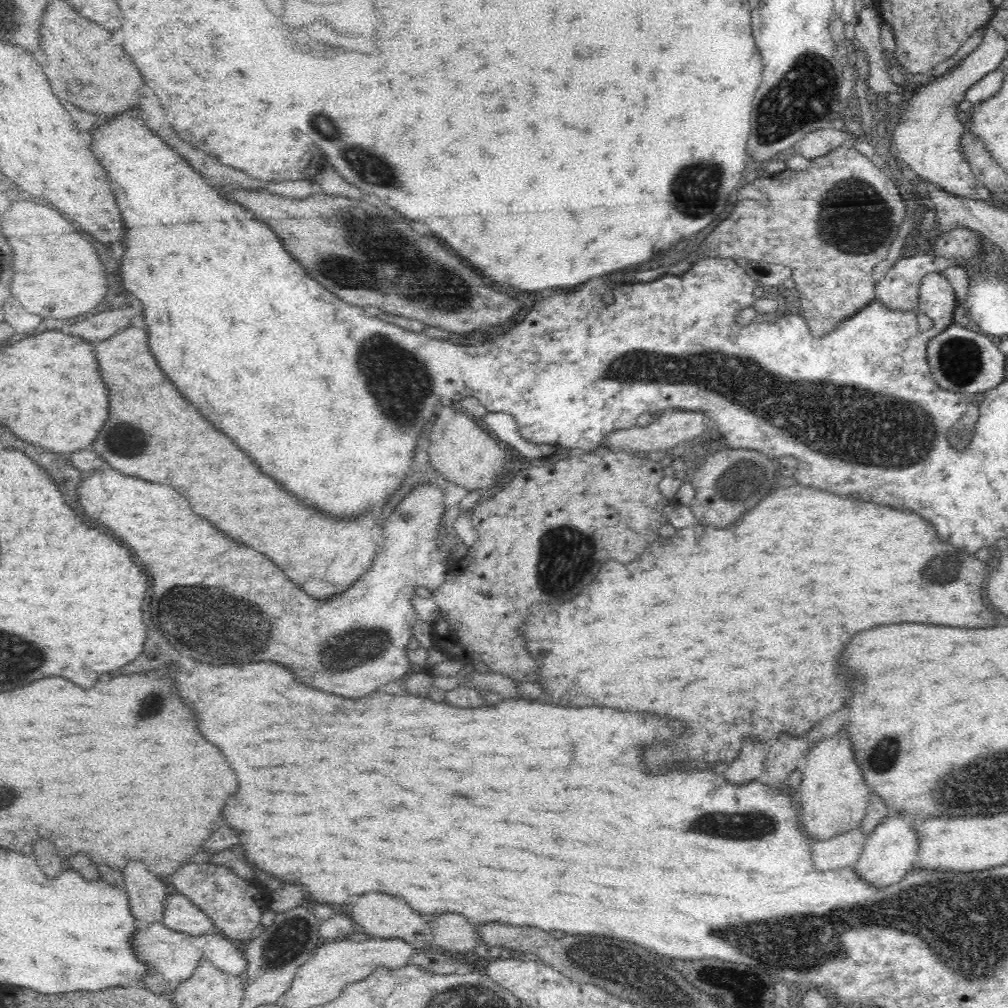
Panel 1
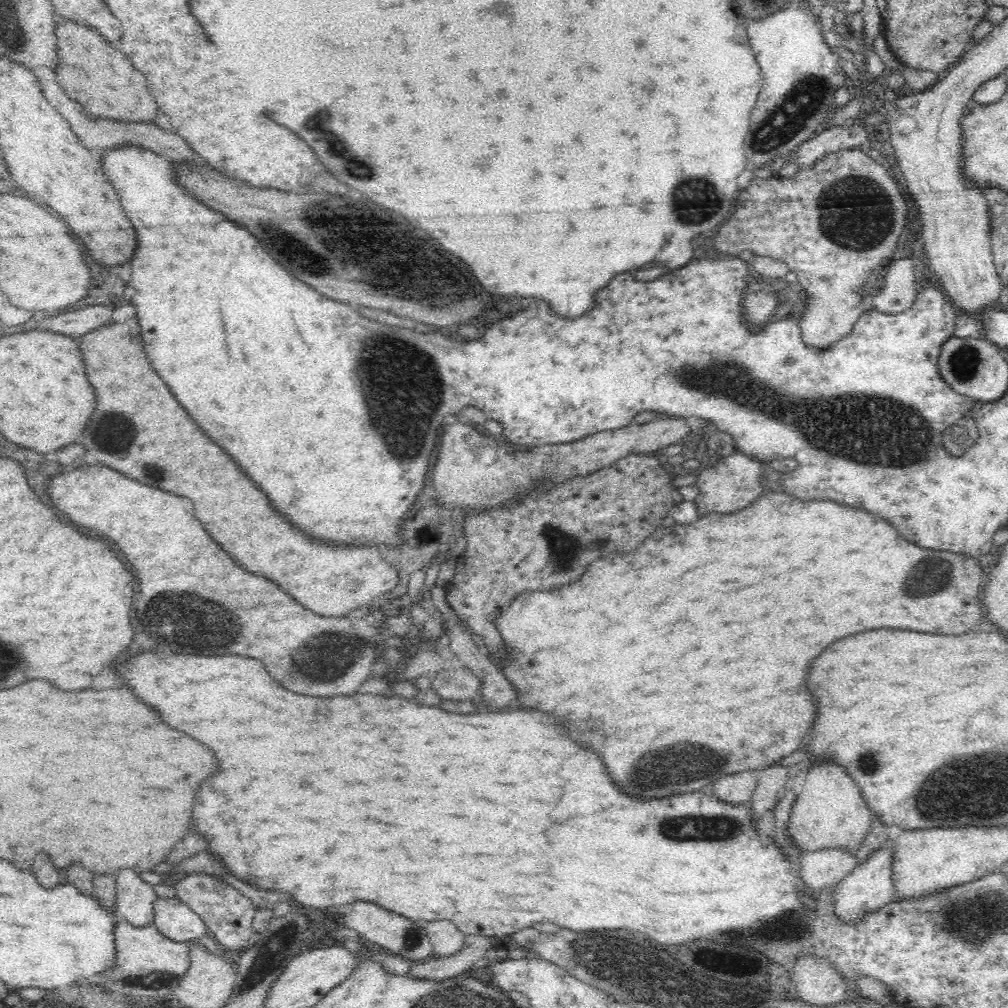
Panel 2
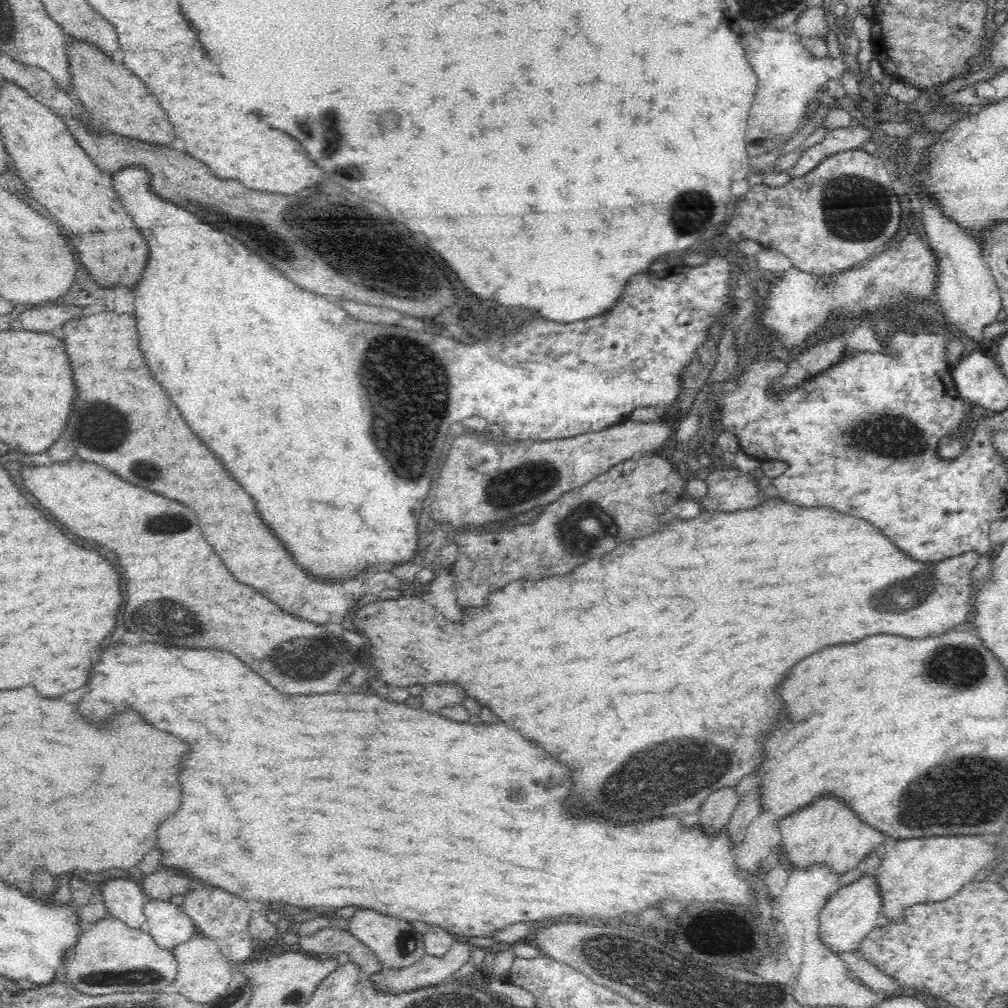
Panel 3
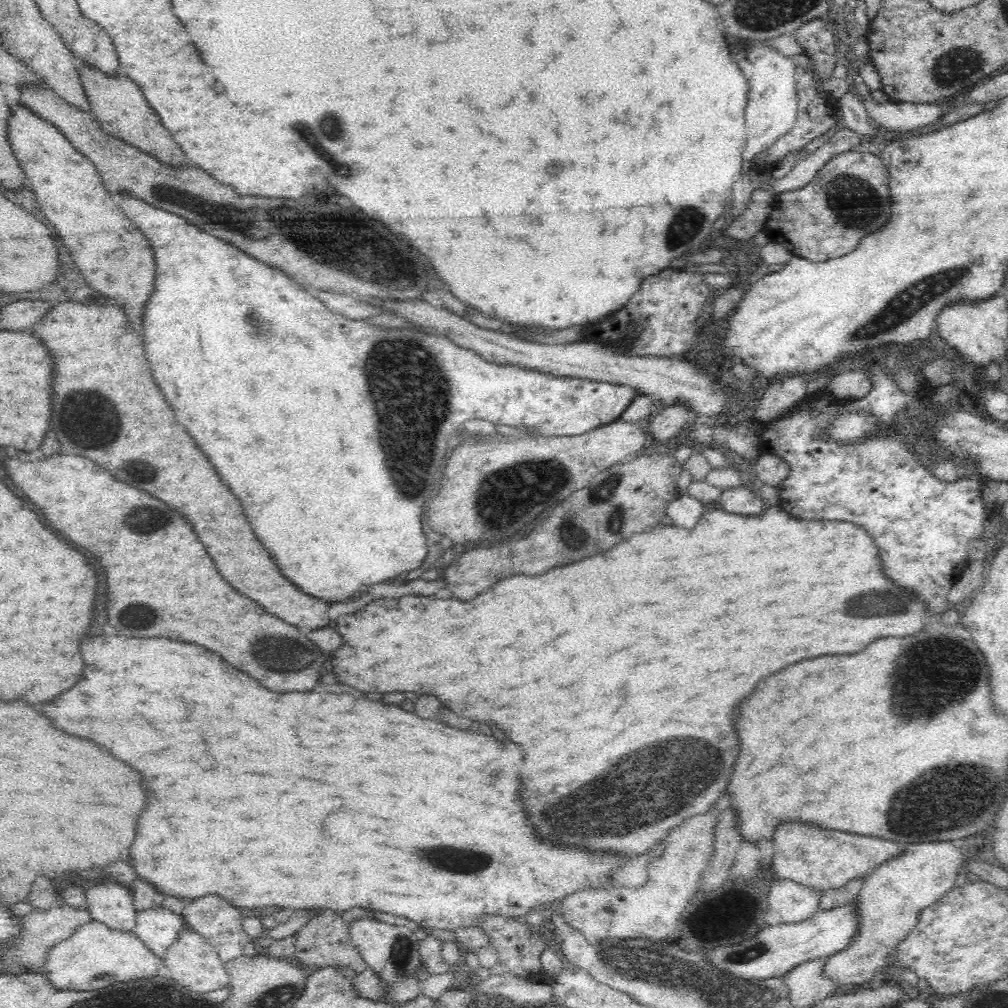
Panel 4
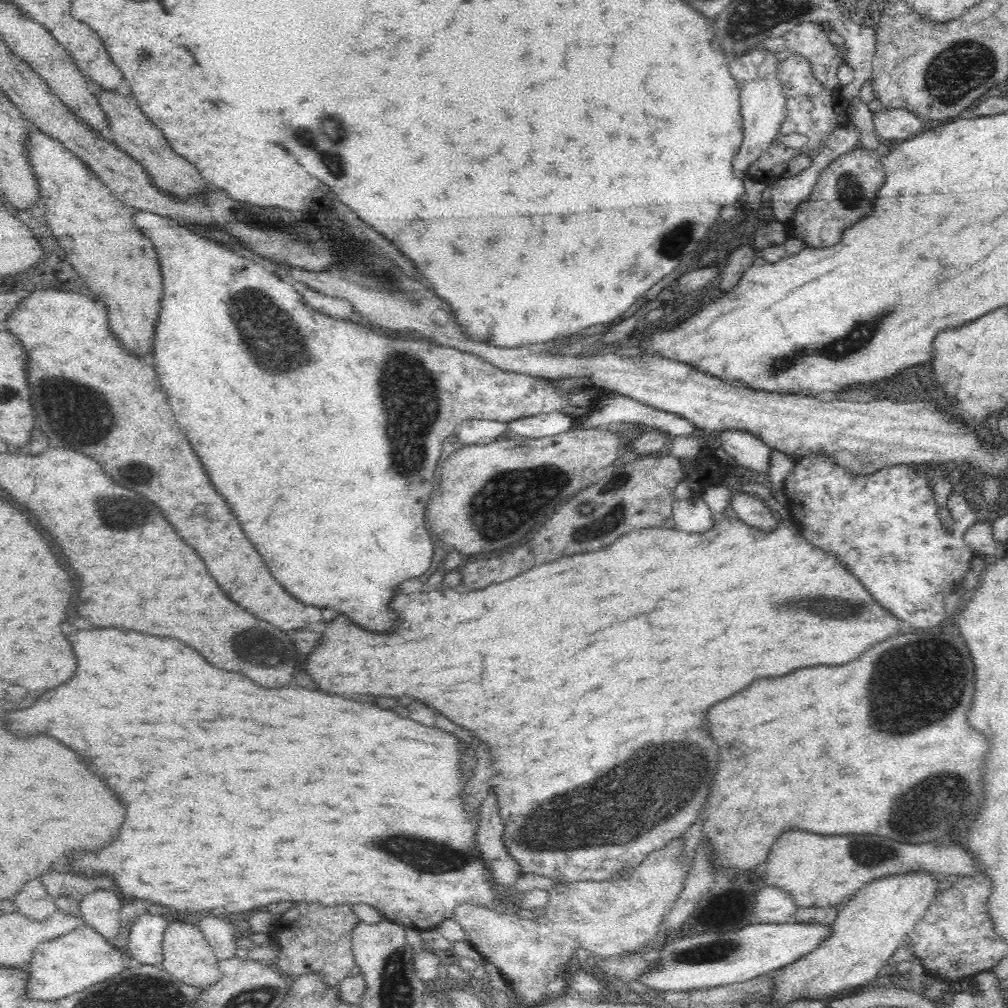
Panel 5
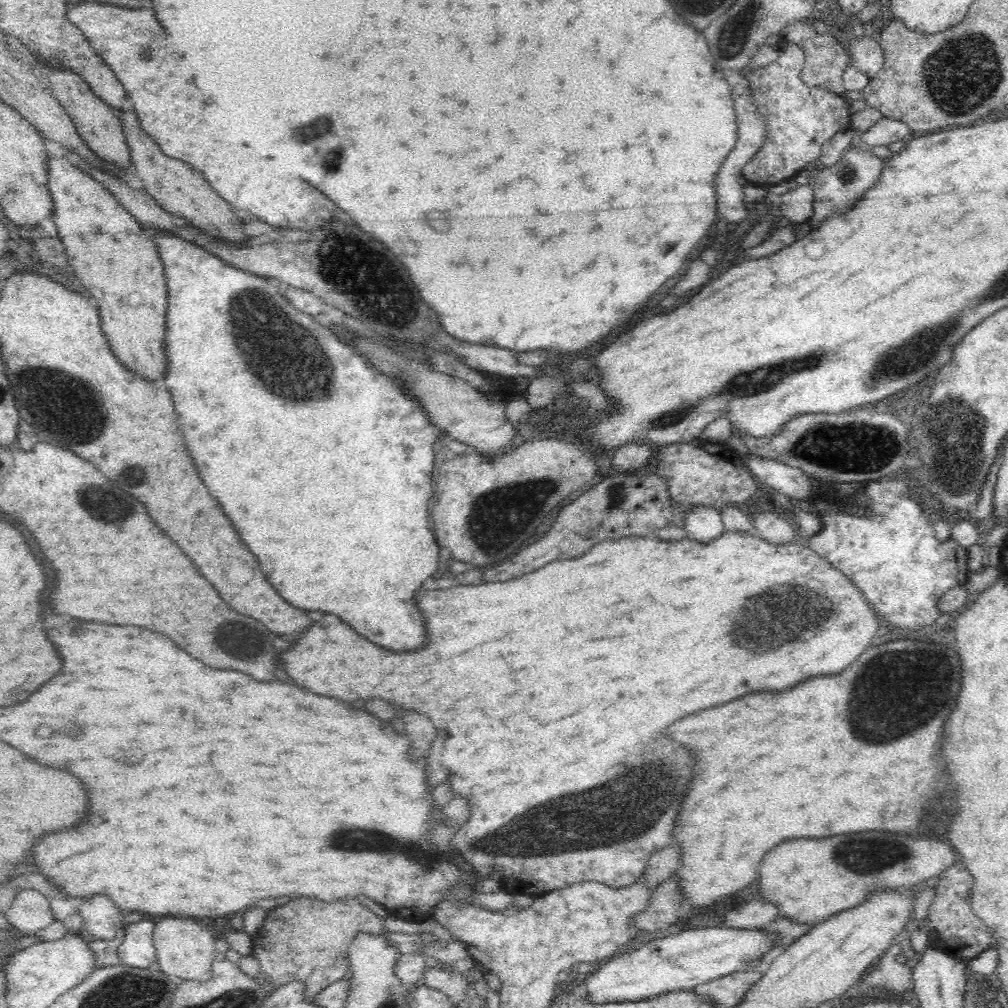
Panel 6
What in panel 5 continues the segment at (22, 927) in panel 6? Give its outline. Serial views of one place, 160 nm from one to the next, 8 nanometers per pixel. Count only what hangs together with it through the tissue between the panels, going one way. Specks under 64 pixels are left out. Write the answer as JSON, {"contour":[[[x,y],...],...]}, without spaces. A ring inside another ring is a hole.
{"contour":[[[40,878],[28,881],[14,898],[13,905],[18,913],[32,920],[50,918],[57,909],[55,897],[48,893]]]}

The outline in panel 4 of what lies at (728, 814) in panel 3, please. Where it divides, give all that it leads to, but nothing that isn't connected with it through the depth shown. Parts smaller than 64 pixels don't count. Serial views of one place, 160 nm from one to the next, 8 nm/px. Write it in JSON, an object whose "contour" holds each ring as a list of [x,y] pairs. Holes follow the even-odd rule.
{"contour":[[[711,806],[704,814],[691,816],[672,829],[661,850],[651,860],[648,882],[642,888],[613,886],[613,888],[580,890],[560,900],[562,902],[560,914],[564,914],[566,922],[580,931],[592,944],[604,939],[666,938],[668,934],[674,932],[684,908],[698,890],[702,876],[710,871],[710,858],[716,844],[714,828],[718,824],[719,813],[715,806]]]}

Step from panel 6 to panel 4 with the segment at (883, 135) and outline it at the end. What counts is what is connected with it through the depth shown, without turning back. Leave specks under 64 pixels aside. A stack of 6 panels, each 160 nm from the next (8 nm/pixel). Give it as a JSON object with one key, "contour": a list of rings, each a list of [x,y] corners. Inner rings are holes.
{"contour":[[[850,68],[847,80],[849,88],[853,90],[864,101],[864,107],[870,118],[879,126],[892,132],[910,132],[922,126],[933,124],[940,118],[942,112],[950,111],[956,106],[942,103],[909,103],[900,101],[888,101],[886,104],[876,103],[870,97],[870,89],[859,77],[858,71]]]}

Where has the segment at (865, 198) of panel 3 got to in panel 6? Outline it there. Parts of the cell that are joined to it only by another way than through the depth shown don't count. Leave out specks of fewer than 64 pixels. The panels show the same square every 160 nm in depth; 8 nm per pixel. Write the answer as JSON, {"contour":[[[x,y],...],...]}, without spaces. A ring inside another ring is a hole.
{"contour":[[[858,145],[850,146],[841,159],[830,168],[822,168],[811,177],[813,187],[813,213],[808,221],[812,229],[820,228],[828,216],[848,212],[852,206],[863,198],[864,192],[871,189],[880,178],[883,169],[883,158],[876,157],[870,151],[864,151]]]}

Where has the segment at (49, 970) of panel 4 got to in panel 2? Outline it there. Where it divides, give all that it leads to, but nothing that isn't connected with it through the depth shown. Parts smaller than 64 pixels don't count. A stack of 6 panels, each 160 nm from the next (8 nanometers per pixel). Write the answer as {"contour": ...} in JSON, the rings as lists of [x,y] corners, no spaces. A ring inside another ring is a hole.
{"contour":[[[118,918],[114,926],[114,947],[116,964],[104,970],[100,976],[94,976],[94,985],[100,984],[108,993],[120,993],[129,998],[145,1002],[163,1001],[171,997],[174,988],[180,984],[190,964],[190,948],[199,944],[214,954],[224,953],[216,939],[206,934],[199,939],[176,942],[160,933],[154,924],[136,927],[123,918]]]}

